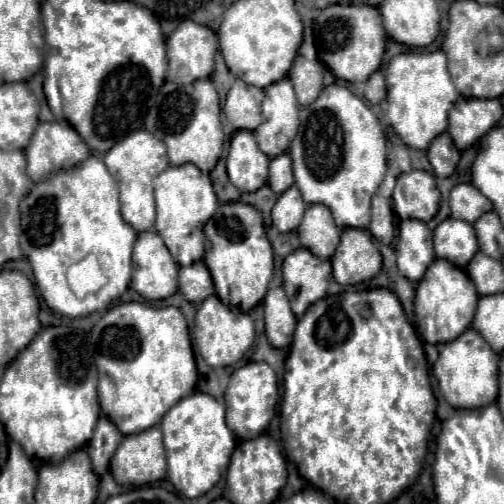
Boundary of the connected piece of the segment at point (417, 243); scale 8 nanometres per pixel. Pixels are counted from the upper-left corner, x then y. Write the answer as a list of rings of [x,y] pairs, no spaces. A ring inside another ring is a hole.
[[[402,220],[398,230],[398,270],[408,280],[418,282],[434,260],[432,230],[422,220]]]

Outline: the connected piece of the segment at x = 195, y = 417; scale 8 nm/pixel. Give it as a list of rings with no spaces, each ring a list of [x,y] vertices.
[[[194,392],[182,398],[176,406],[168,410],[162,418],[164,446],[168,454],[168,480],[186,498],[196,498],[206,494],[226,472],[230,452],[236,446],[232,432],[224,420],[226,406],[210,394]]]

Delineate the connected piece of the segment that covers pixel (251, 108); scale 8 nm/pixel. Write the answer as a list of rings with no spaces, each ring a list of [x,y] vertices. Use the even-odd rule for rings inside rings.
[[[236,80],[230,88],[224,104],[224,114],[228,122],[236,130],[254,130],[262,122],[261,104],[264,99],[264,89],[244,84],[242,80]]]

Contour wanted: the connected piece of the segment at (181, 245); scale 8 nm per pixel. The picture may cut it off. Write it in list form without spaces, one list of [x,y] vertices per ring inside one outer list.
[[[194,164],[168,166],[154,180],[156,194],[156,232],[162,236],[170,254],[180,266],[202,260],[204,256],[204,224],[214,216],[218,208],[218,198],[212,190],[210,176],[200,172]]]

